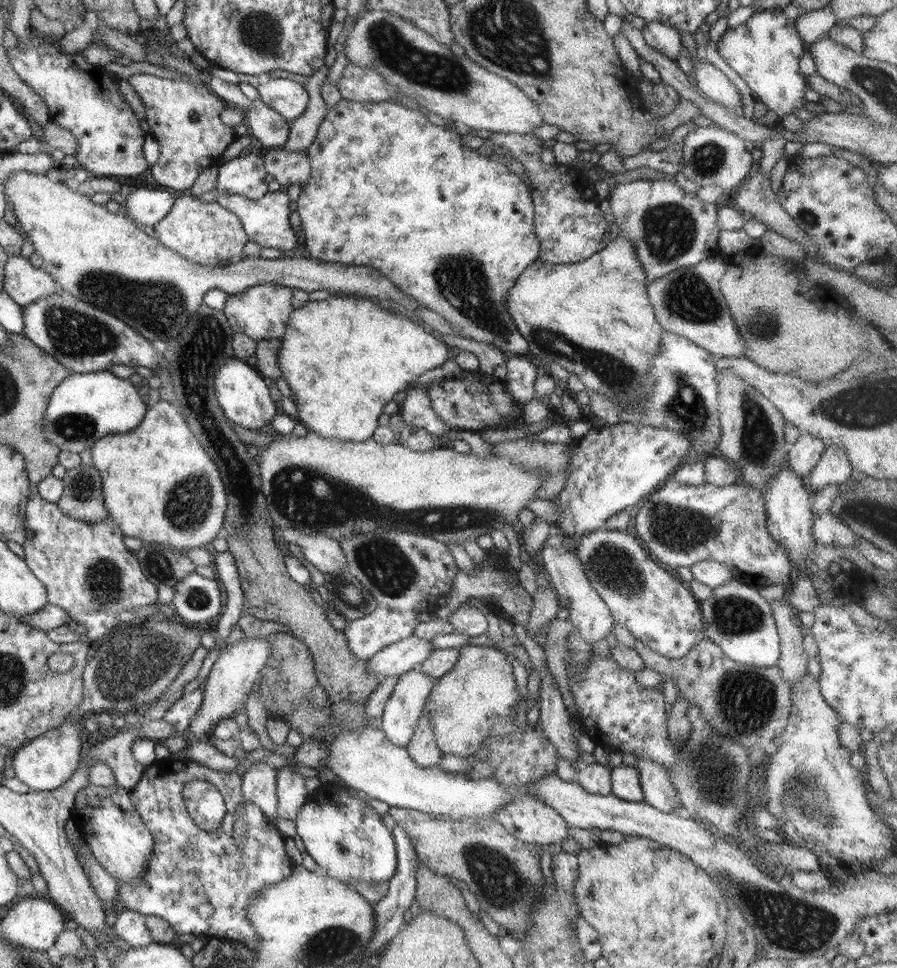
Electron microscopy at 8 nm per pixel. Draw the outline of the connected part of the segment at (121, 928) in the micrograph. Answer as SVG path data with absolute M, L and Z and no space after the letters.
M123 909L113 922L115 936L125 940L130 946L142 948L152 941L151 932L145 923L145 915L133 910Z

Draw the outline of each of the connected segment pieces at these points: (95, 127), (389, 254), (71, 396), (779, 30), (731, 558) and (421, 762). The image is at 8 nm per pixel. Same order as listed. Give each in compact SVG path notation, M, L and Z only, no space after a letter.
M34 28L30 29L30 43L20 41L18 47L8 52L10 67L18 77L30 86L32 91L42 97L48 106L51 121L58 123L62 128L69 130L78 143L76 160L82 169L93 177L136 177L149 170L149 164L144 158L142 145L144 132L140 125L141 119L134 114L130 104L118 92L119 79L102 66L90 64L82 53L68 54L58 42L59 38L42 34Z
M342 100L320 122L314 142L306 149L312 166L312 176L296 200L296 210L299 214L305 237L305 248L309 256L322 262L332 262L344 266L367 266L376 269L387 276L399 289L420 302L430 311L440 314L451 324L458 336L486 343L499 348L508 355L529 352L529 342L516 328L512 317L506 309L505 296L514 286L516 279L539 258L540 241L534 228L534 201L527 184L517 174L510 172L507 166L499 161L490 160L478 151L463 145L461 136L453 129L434 125L428 120L425 112L401 102L362 103Z
M112 371L72 373L52 394L43 418L43 430L46 439L59 446L61 452L69 450L80 454L86 448L93 448L95 442L107 434L126 434L134 430L149 407L146 398L140 396L136 379L122 379Z
M783 9L757 10L746 24L740 24L736 28L728 26L722 40L718 42L718 53L724 62L734 69L744 81L747 82L752 97L755 101L762 102L766 107L779 116L795 114L797 109L806 108L805 93L810 86L806 81L806 75L799 68L800 58L806 52L806 43L796 31L796 24L784 15Z
M668 478L653 493L639 504L638 514L634 517L636 536L644 544L648 554L654 556L662 565L677 570L680 567L692 567L704 560L721 562L732 574L734 580L754 585L760 591L777 585L789 586L793 565L786 549L776 543L768 533L767 514L763 493L746 484L714 486L713 484L686 485Z
M424 711L419 718L419 723L416 725L414 736L405 748L410 758L418 766L424 768L439 766L440 760L443 757L435 741L430 721L427 712Z

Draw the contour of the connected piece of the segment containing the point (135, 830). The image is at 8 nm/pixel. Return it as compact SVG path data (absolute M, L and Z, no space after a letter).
M88 785L76 793L73 817L78 823L77 827L82 841L89 846L93 857L103 866L110 874L113 874L118 880L137 883L141 880L143 870L147 865L148 859L154 852L155 845L153 834L144 824L140 813L136 810L131 801L131 794L128 789L118 786L94 786Z

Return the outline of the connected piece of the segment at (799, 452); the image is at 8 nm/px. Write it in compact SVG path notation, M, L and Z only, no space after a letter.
M801 432L800 438L789 446L787 464L798 476L810 474L827 446L813 434Z

